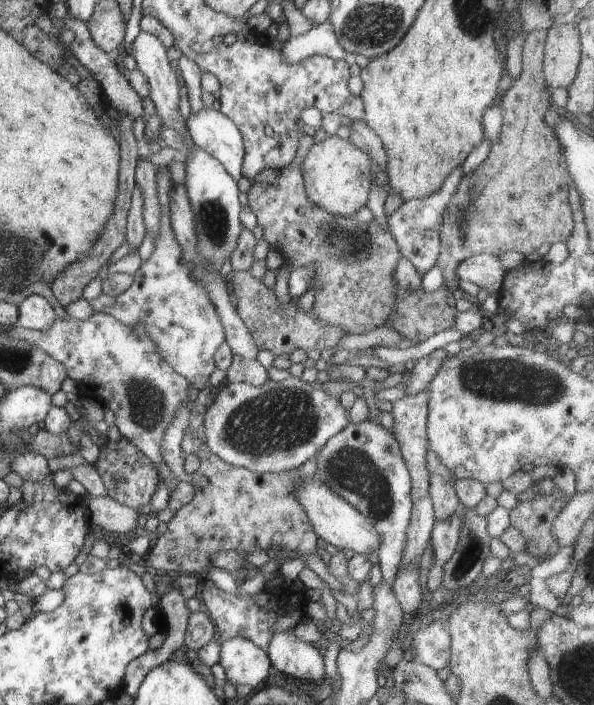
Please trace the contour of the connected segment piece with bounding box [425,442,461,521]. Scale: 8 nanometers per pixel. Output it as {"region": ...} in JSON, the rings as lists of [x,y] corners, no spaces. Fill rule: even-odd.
{"region":[[[429,442],[428,450],[425,452],[425,461],[427,462],[426,468],[429,474],[429,493],[433,502],[434,516],[438,521],[447,519],[461,504],[455,489],[456,475],[443,464],[442,459],[434,451],[430,450]]]}

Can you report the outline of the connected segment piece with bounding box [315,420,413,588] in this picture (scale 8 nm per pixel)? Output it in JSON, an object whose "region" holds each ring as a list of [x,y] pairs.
{"region":[[[368,420],[350,423],[317,452],[315,463],[315,477],[373,521],[381,536],[378,555],[383,582],[393,588],[413,511],[411,474],[399,442],[378,423]]]}

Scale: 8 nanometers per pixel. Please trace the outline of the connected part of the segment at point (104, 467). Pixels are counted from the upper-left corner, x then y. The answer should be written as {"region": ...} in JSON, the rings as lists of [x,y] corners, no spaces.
{"region":[[[124,438],[116,443],[109,440],[107,450],[99,452],[95,468],[103,479],[107,495],[121,505],[132,507],[137,511],[141,511],[149,504],[158,481],[162,479],[153,462]]]}

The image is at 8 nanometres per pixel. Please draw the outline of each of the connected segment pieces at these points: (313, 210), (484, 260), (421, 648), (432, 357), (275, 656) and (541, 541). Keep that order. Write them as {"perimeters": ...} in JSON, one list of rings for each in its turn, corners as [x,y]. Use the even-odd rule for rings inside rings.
{"perimeters":[[[[302,164],[288,165],[277,172],[273,184],[256,183],[247,192],[247,205],[262,228],[264,240],[269,246],[276,246],[286,262],[296,270],[315,265],[315,275],[309,282],[308,290],[314,290],[311,313],[324,324],[332,325],[350,334],[366,334],[389,322],[395,313],[394,273],[398,261],[403,260],[401,250],[389,229],[384,229],[378,221],[359,221],[354,217],[335,215],[314,204],[307,195],[303,179]]],[[[482,253],[463,260],[456,268],[456,279],[468,280],[490,295],[498,295],[504,284],[505,268],[496,255]]],[[[438,618],[414,632],[412,648],[416,649],[416,659],[435,671],[446,668],[451,659],[451,638]]],[[[436,349],[432,353],[419,358],[417,364],[410,371],[408,381],[408,395],[416,394],[421,390],[428,389],[440,367],[449,357],[445,349]]],[[[294,630],[274,633],[268,648],[272,668],[302,682],[318,684],[324,680],[324,651],[317,644],[296,638]]],[[[555,489],[549,494],[542,492],[530,501],[520,501],[509,510],[510,527],[518,529],[526,539],[524,553],[539,559],[542,563],[560,550],[561,544],[553,535],[553,524],[557,516],[563,511],[564,506],[568,504],[568,501],[569,496],[563,490]]]]}

